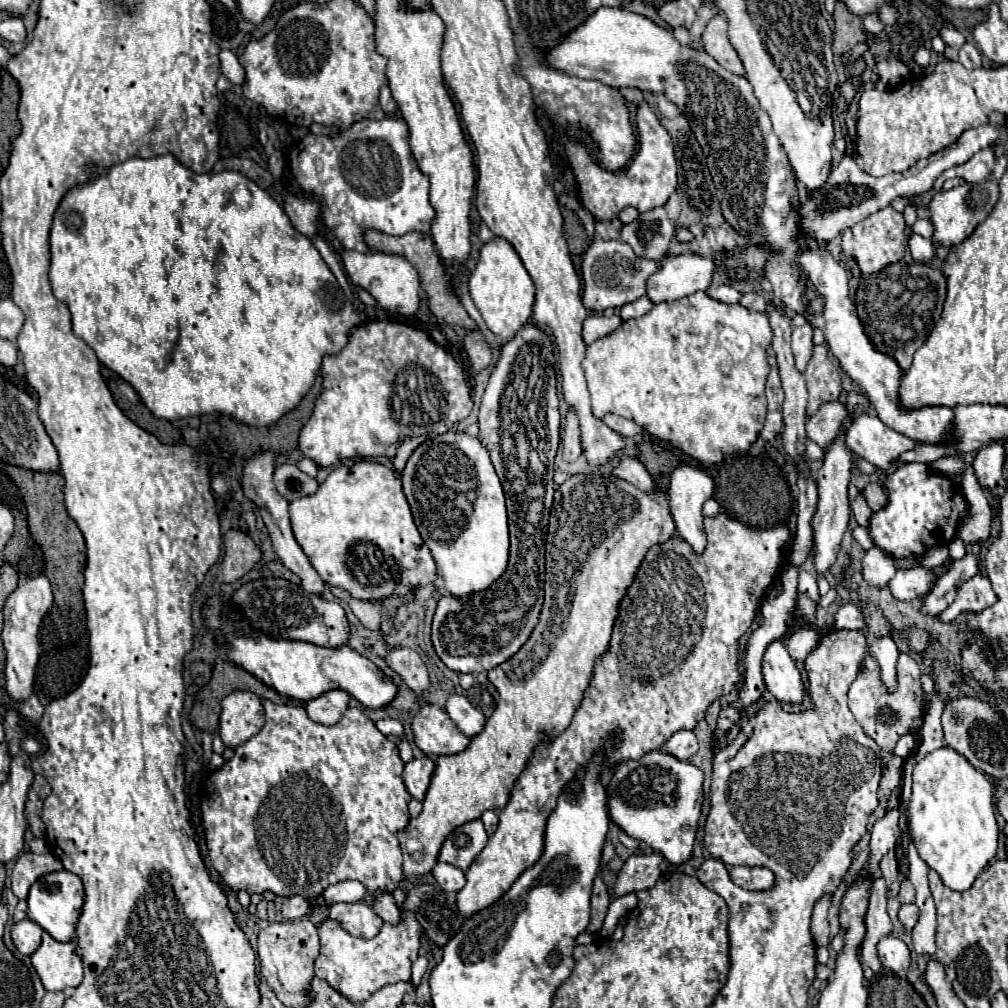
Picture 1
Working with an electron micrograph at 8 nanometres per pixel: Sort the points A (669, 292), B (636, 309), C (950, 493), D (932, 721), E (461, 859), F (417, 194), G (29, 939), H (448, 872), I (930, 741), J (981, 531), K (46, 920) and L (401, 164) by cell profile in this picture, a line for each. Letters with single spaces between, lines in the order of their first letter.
A
B
C
D I
E
F L
G
H
J
K

